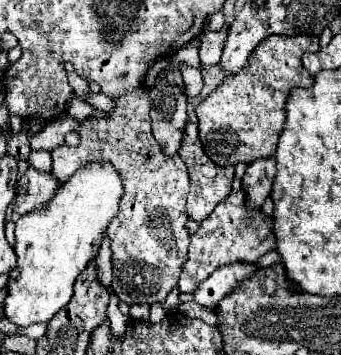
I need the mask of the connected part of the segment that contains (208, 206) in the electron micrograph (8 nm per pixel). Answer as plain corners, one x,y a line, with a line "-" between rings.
196,123
186,125
184,137
182,137
182,147
180,147
178,155
186,163
188,175
190,175
190,193
188,193
188,203
186,203
188,217
194,219
194,221
204,221
214,211
214,207
230,195
232,179
234,179
234,167
232,165
230,167
220,167
204,153
204,147
202,147
200,137
198,137
198,125

